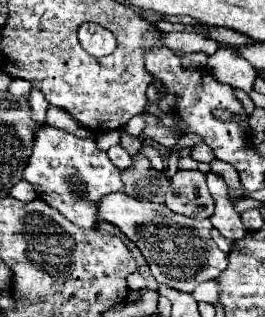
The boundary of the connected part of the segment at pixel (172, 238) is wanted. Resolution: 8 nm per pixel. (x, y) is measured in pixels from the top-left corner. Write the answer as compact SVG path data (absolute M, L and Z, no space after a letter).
M123 191L99 199L99 221L115 225L143 253L157 283L191 293L199 283L217 279L227 267L227 255L211 241L209 219L189 219L171 213L165 205L137 201Z

